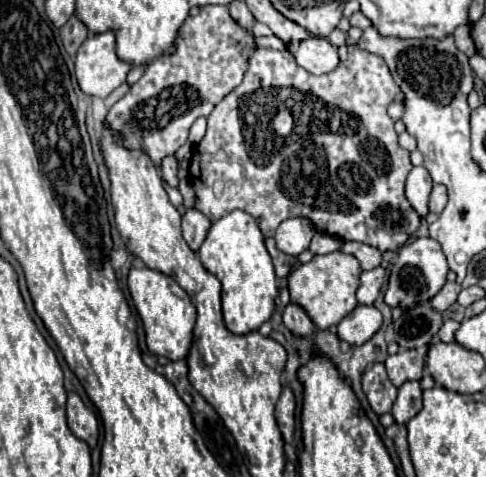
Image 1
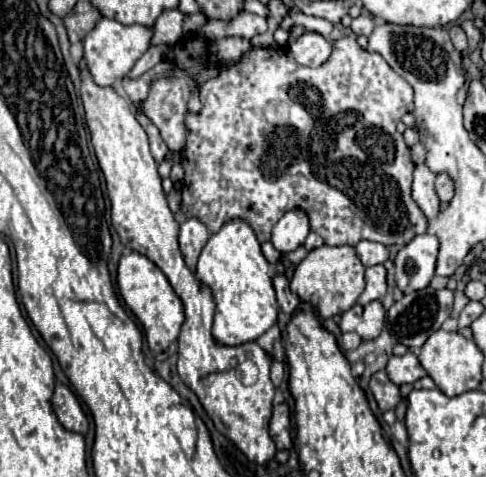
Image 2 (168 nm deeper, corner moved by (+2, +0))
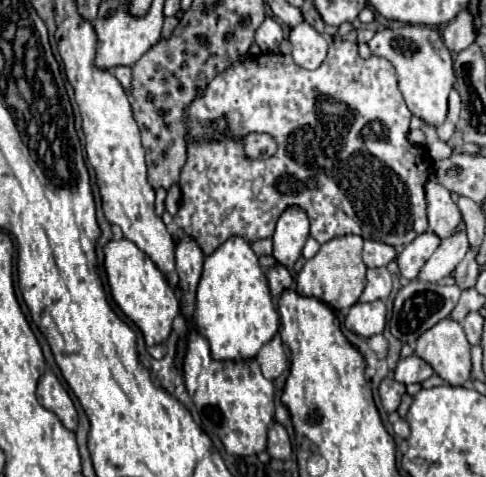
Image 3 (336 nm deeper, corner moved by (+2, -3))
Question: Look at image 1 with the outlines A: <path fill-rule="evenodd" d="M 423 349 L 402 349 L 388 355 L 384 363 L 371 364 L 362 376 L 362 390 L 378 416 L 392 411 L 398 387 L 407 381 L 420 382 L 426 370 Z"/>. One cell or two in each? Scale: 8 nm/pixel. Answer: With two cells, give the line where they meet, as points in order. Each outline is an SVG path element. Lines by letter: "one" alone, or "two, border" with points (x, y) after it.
A: two, border (384, 363), (388, 379), (397, 388)

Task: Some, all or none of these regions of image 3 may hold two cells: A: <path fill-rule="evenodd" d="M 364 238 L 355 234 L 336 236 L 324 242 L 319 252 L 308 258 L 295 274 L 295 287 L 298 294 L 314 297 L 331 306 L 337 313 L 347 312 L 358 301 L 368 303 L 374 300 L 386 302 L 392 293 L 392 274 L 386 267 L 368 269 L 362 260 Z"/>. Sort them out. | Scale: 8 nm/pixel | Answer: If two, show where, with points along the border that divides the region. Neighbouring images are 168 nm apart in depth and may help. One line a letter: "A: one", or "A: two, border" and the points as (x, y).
A: two, border (368, 269), (365, 272), (364, 288), (358, 297), (359, 300)

